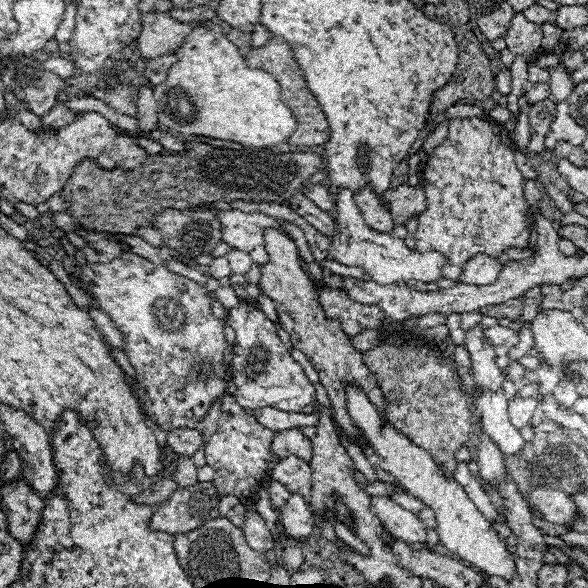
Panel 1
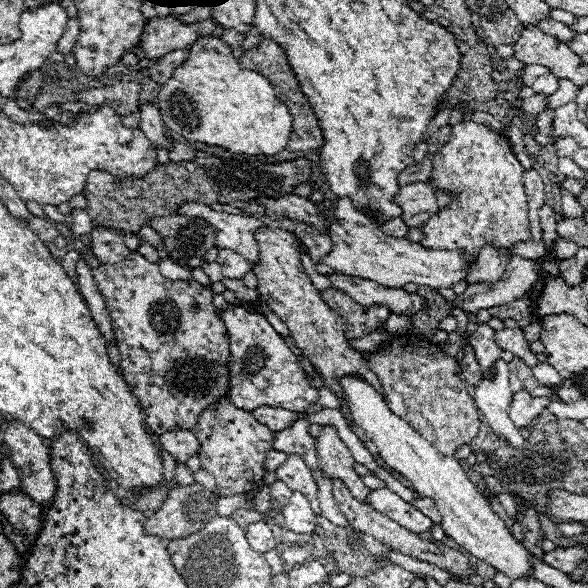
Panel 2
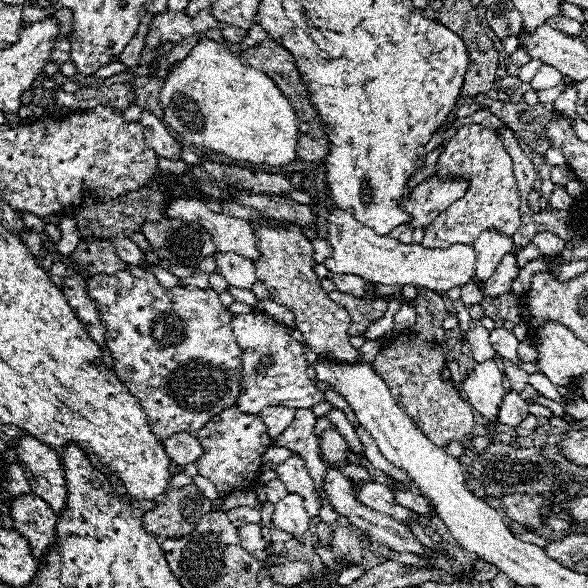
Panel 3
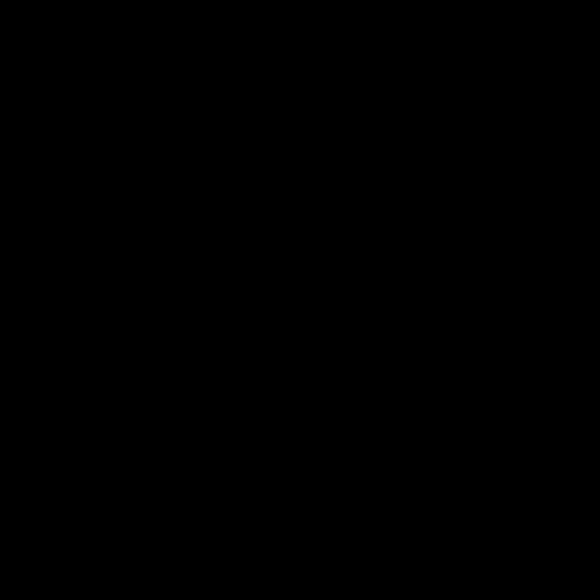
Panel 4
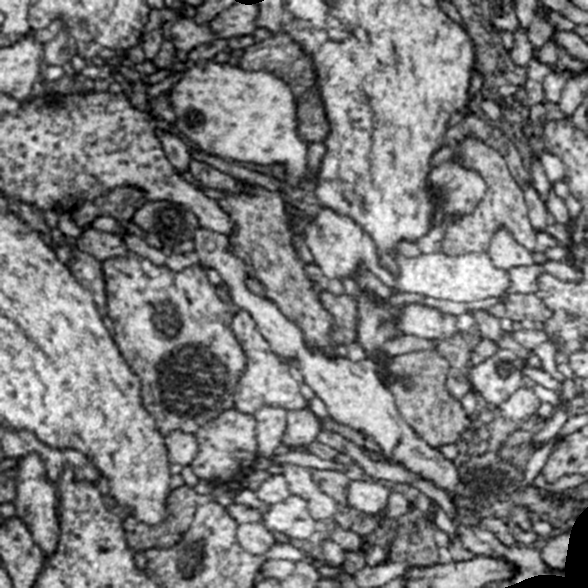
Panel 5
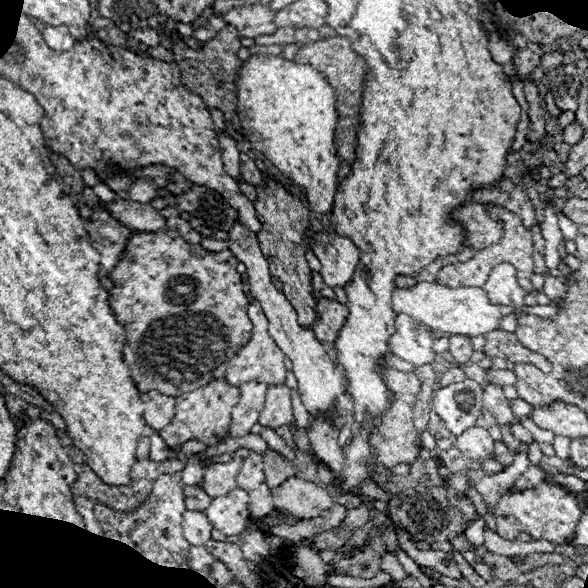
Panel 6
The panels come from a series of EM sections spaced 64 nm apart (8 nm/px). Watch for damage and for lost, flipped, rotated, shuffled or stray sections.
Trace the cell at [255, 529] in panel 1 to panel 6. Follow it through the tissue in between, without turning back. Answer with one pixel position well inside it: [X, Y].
[198, 529]

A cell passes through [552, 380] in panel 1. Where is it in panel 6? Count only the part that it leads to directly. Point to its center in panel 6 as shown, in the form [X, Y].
[477, 444]

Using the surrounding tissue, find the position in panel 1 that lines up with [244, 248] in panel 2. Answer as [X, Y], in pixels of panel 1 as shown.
[249, 244]

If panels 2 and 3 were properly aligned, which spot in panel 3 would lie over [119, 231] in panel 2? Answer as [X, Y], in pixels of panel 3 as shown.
[111, 238]

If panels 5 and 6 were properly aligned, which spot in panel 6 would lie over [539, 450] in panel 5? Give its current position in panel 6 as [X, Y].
[495, 497]

